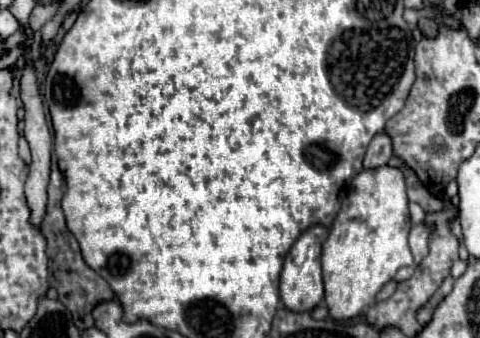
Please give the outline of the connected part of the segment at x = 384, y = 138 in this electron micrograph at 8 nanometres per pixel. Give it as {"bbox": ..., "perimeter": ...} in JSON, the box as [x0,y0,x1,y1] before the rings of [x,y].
{"bbox":[364,131,392,169],"perimeter":[[[382,131],[368,145],[368,151],[366,151],[366,157],[364,157],[364,167],[368,169],[368,167],[386,165],[390,157],[392,157],[392,139],[386,131]]]}

